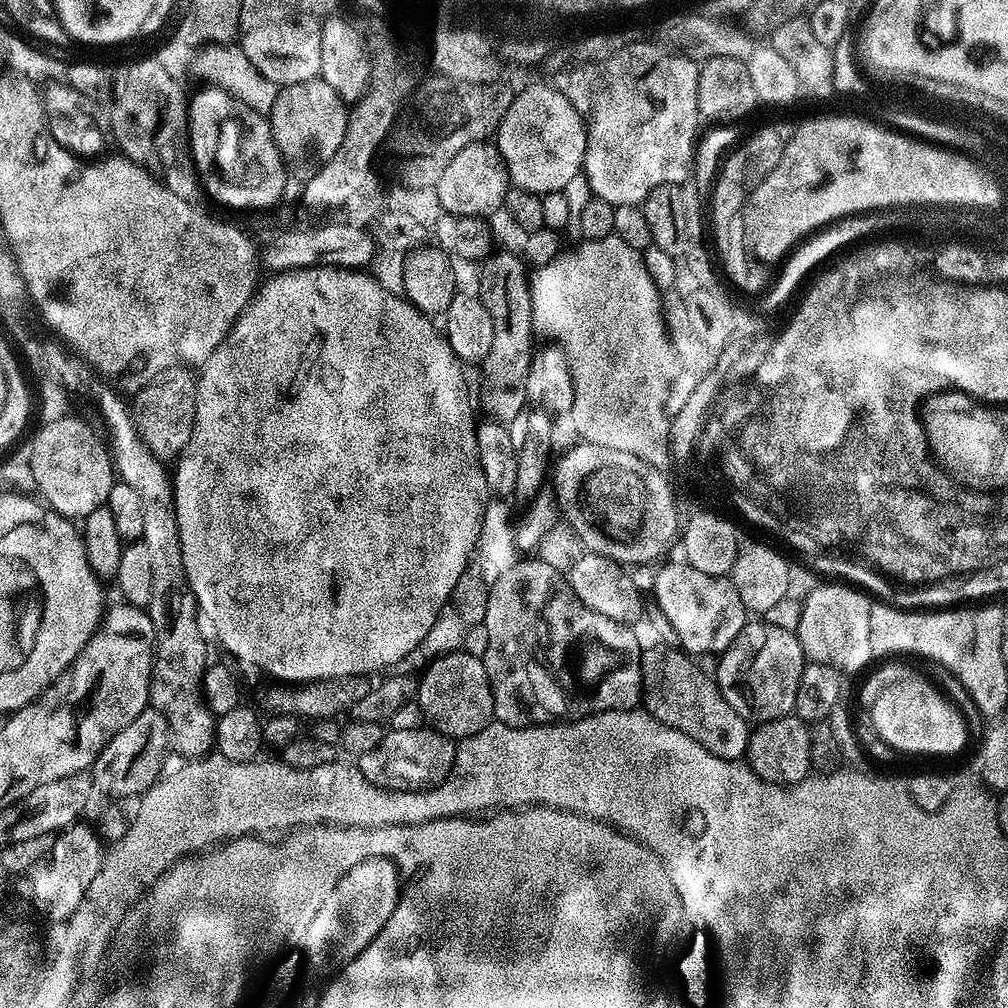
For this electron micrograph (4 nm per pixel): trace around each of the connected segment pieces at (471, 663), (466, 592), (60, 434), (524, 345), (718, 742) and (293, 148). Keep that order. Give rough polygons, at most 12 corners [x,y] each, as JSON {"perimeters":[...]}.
{"perimeters":[[[479,656],[427,661],[415,703],[435,732],[459,742],[493,723]],[[488,498],[451,603],[483,624],[490,590],[520,558],[515,501]],[[76,414],[41,423],[26,459],[52,511],[105,507],[114,465]],[[485,256],[478,295],[494,324],[480,404],[512,422],[530,400],[530,272]],[[689,653],[640,654],[643,707],[718,758],[750,725]],[[319,78],[277,91],[270,123],[293,177],[318,174],[349,105]]]}

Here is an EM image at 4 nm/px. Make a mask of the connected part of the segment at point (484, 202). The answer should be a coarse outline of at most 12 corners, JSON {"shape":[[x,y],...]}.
{"shape":[[495,143],[471,144],[442,170],[443,211],[491,217],[508,193]]}

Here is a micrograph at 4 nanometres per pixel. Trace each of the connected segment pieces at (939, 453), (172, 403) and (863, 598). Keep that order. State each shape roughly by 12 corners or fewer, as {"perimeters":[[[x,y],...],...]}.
{"perimeters":[[[964,392],[923,401],[931,455],[945,469],[992,468],[1000,428]],[[191,367],[162,370],[130,406],[146,446],[175,461],[196,421]],[[844,582],[800,605],[795,634],[809,661],[860,672],[873,601]]]}

